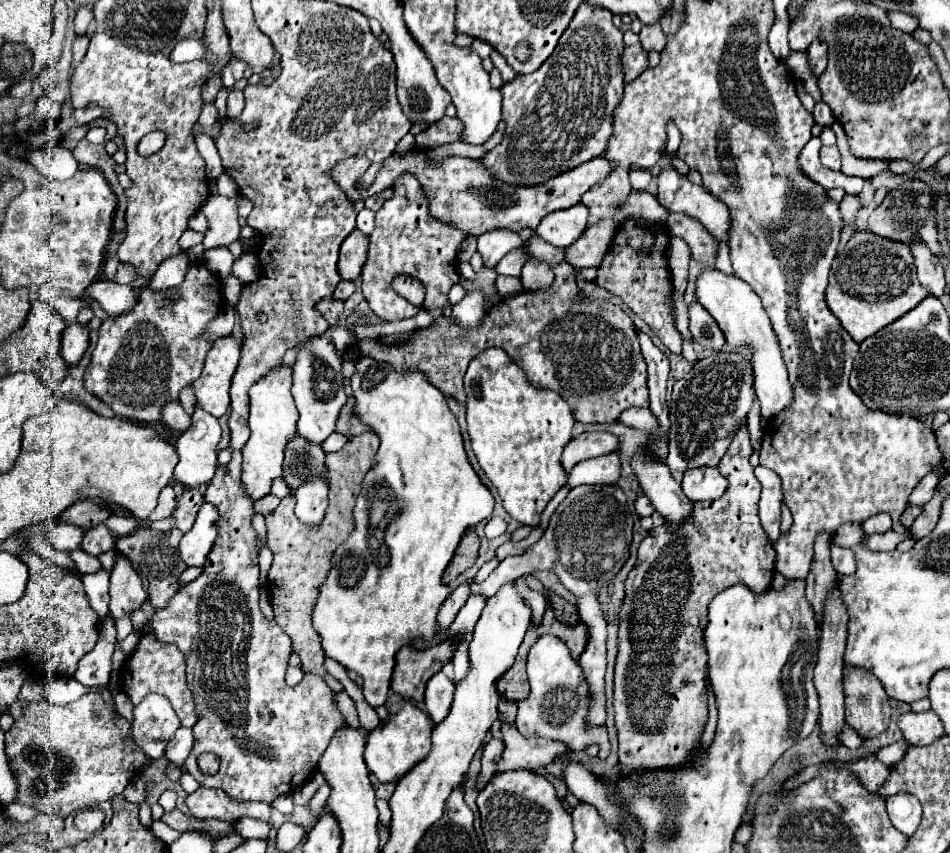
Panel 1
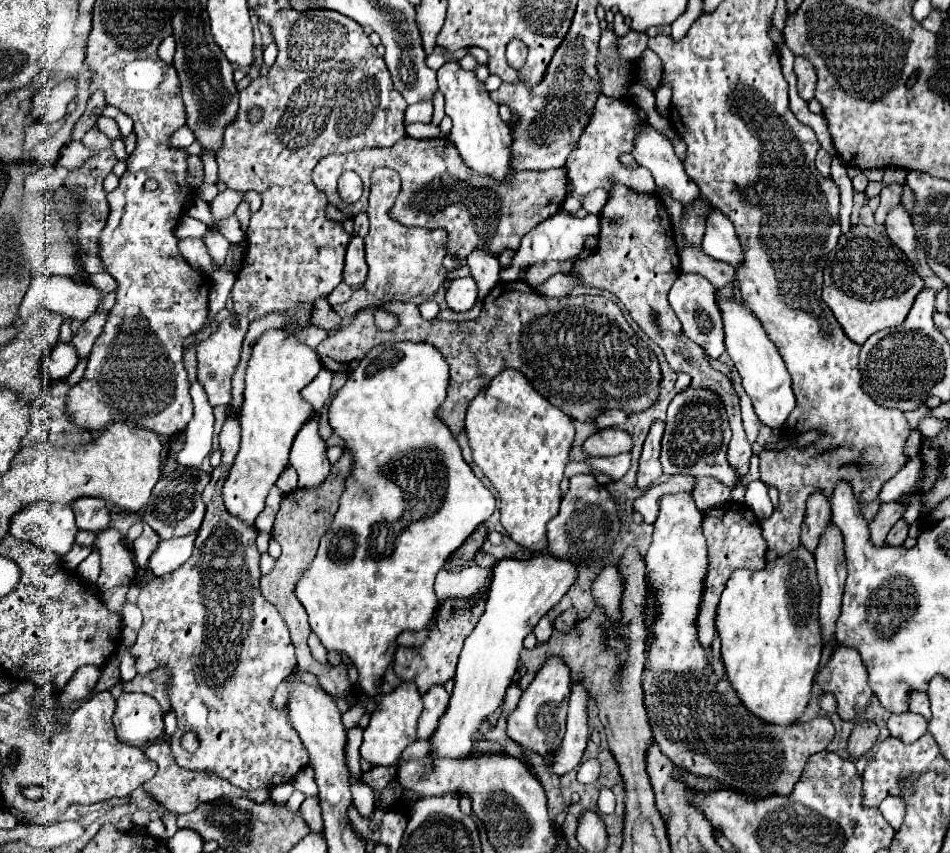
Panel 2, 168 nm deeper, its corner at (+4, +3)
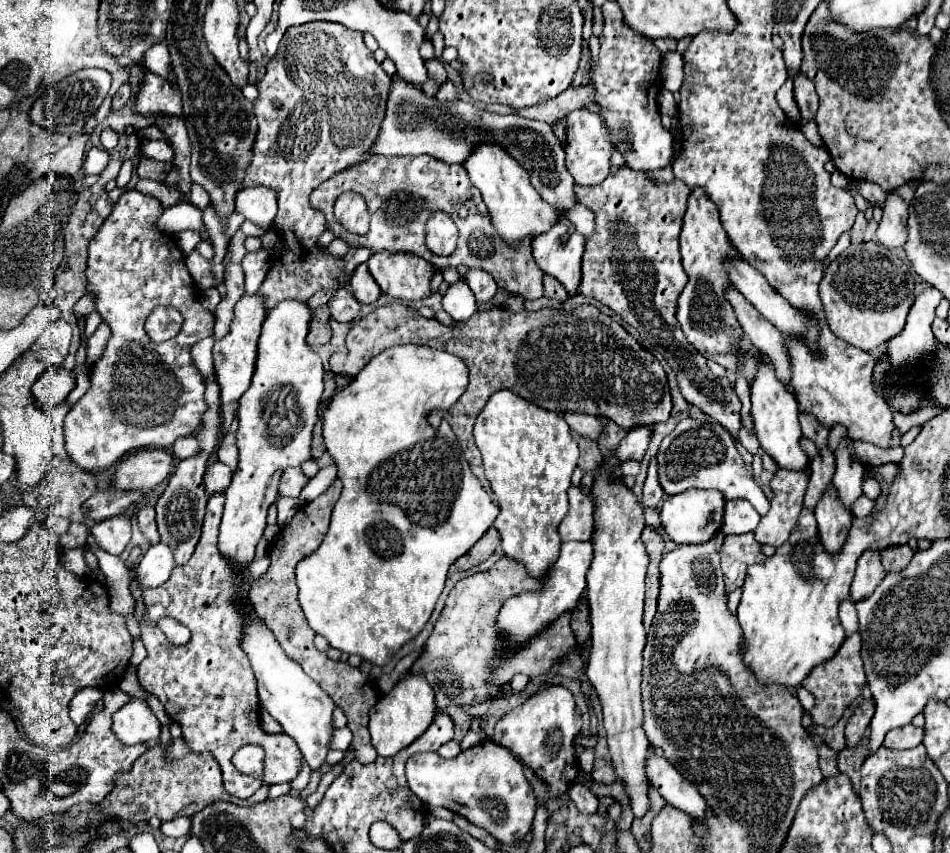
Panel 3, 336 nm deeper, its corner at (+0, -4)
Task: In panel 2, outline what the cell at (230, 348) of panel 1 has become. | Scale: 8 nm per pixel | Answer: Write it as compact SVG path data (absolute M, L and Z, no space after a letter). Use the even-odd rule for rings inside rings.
M231 314L225 318L219 328L197 346L197 356L199 356L199 382L203 384L211 406L227 406L231 400L231 378L235 374L235 368L241 360L241 346L245 340L245 334L249 330L251 320L245 314Z

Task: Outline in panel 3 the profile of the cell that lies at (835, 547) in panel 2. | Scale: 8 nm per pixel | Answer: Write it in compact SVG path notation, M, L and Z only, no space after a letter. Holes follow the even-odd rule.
M833 485L825 491L815 509L817 529L821 543L829 555L837 555L847 541L847 531L851 529L851 515L839 503Z

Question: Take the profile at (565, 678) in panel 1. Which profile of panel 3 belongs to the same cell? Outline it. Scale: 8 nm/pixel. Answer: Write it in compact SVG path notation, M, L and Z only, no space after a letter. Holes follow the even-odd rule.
M553 685L535 693L511 713L505 713L495 725L493 741L505 745L519 759L523 759L537 773L537 777L541 777L551 787L551 795L563 795L579 771L573 751L573 739L579 729L581 715L577 715L577 705L571 691L561 685Z

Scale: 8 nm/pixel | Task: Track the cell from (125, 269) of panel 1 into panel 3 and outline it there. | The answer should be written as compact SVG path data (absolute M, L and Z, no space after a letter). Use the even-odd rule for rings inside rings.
M85 293L73 307L75 315L89 315L93 311L95 311L95 295L91 295L91 293Z

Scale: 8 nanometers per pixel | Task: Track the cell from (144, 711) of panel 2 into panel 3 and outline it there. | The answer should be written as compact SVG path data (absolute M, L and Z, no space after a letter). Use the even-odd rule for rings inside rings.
M143 699L127 701L115 715L113 715L113 733L125 745L135 743L157 743L159 741L161 723L149 709Z

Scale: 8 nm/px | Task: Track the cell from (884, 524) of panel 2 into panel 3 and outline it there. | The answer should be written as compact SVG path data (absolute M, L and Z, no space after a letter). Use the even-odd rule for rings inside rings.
M865 551L857 561L857 573L851 583L853 601L861 601L867 595L871 595L871 591L881 583L883 577L885 571L883 571L879 551Z

